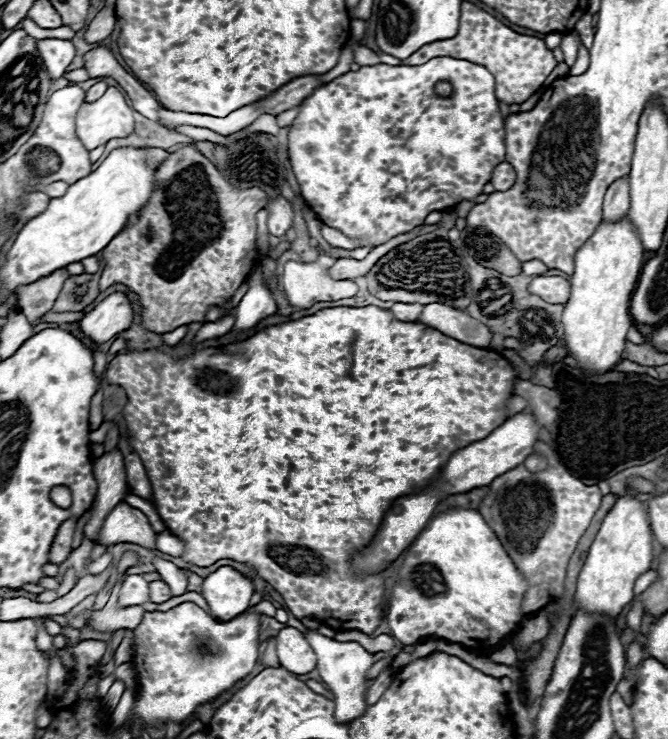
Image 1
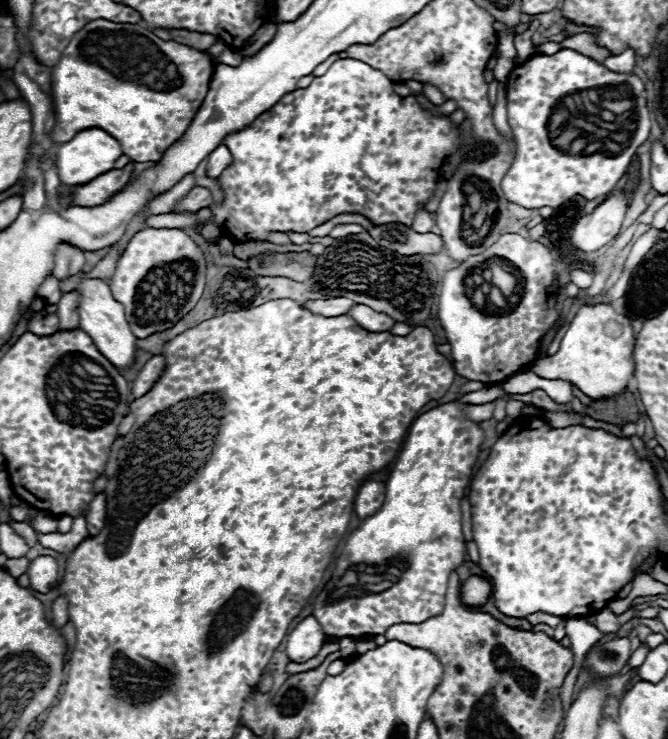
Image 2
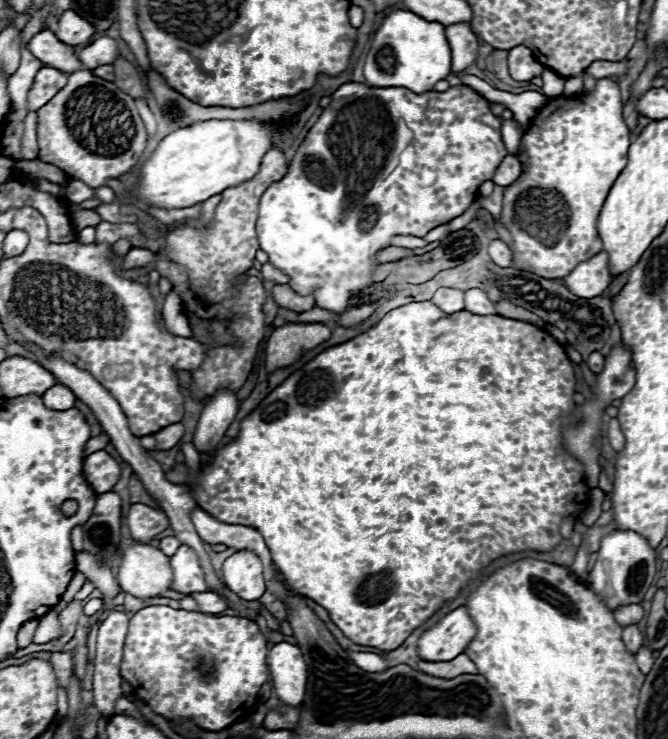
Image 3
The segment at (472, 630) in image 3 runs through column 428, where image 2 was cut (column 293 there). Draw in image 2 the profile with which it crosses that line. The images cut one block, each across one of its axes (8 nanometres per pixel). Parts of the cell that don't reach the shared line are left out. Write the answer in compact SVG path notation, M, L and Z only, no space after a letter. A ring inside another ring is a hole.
M314 616L304 618L296 624L296 628L288 634L286 654L292 662L306 662L314 658L326 642L326 634L320 630L320 624Z

